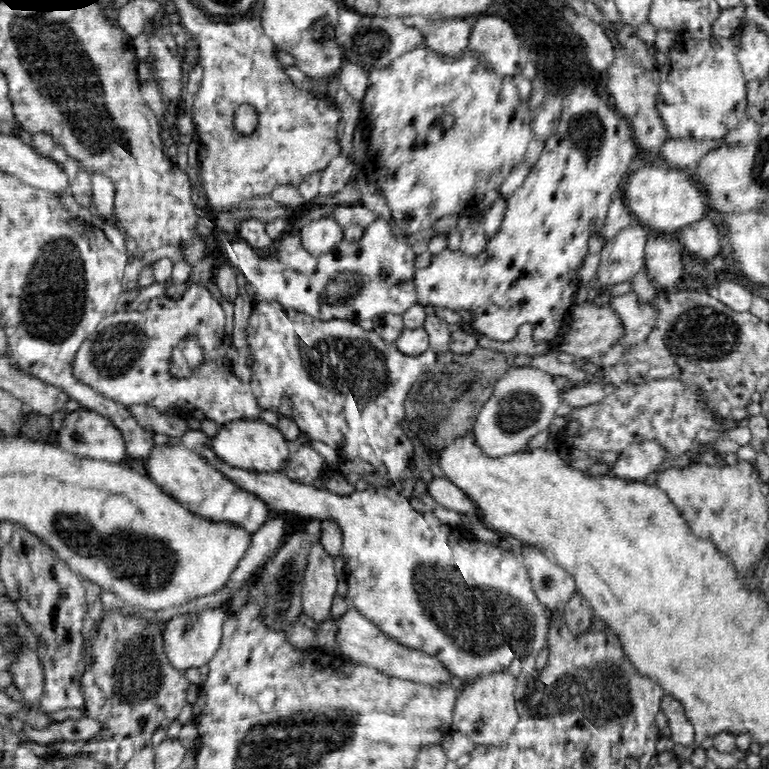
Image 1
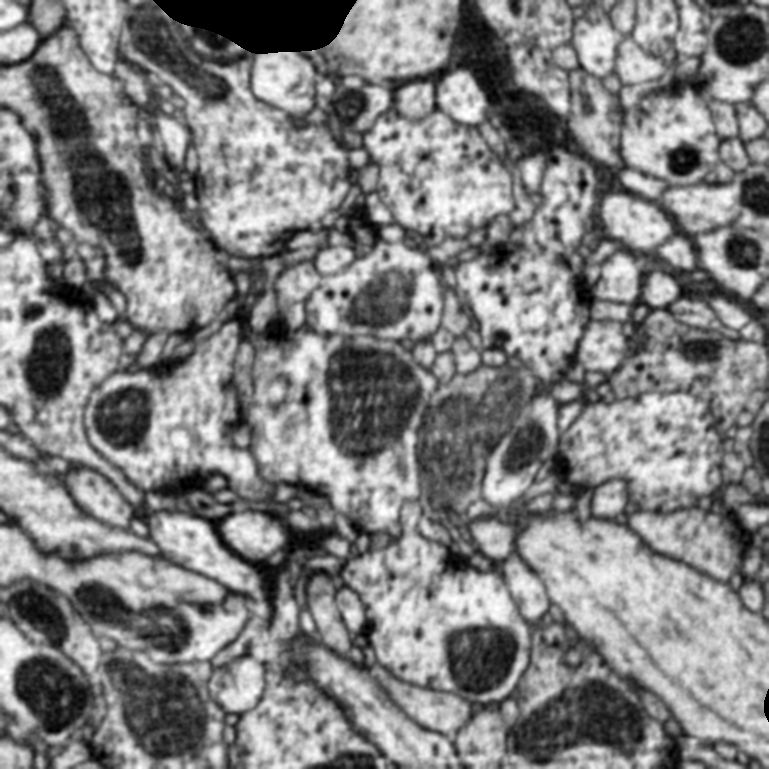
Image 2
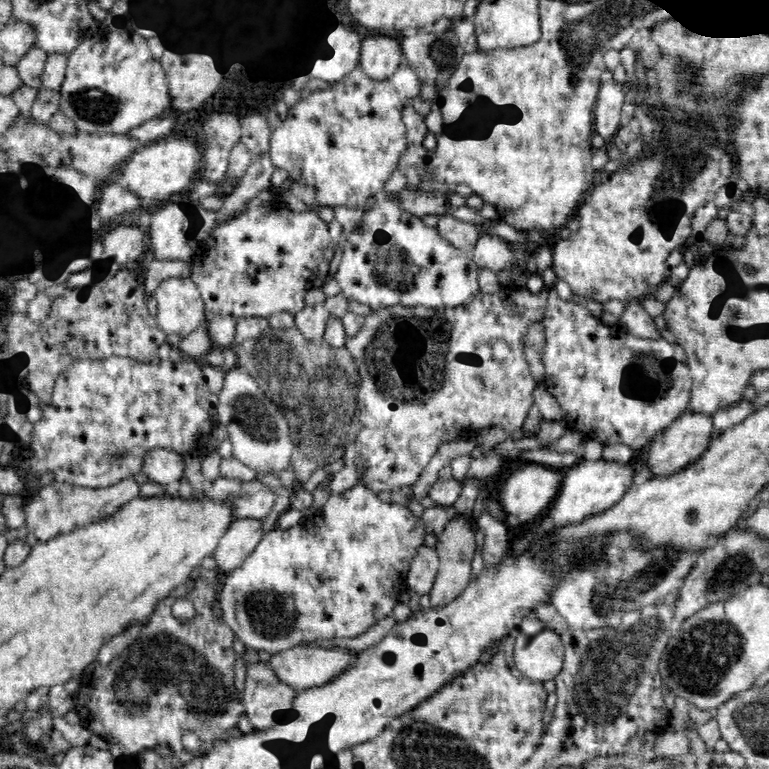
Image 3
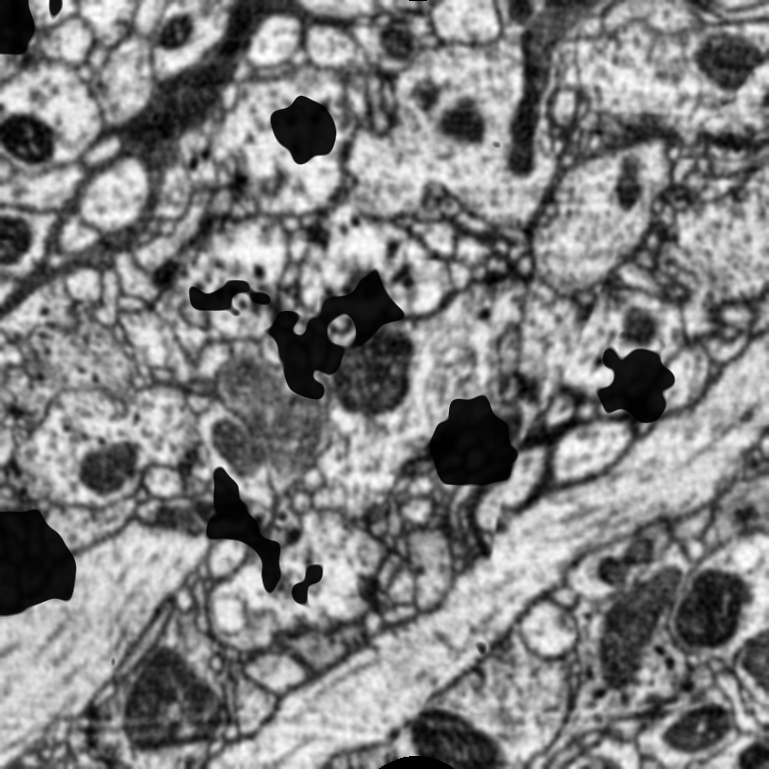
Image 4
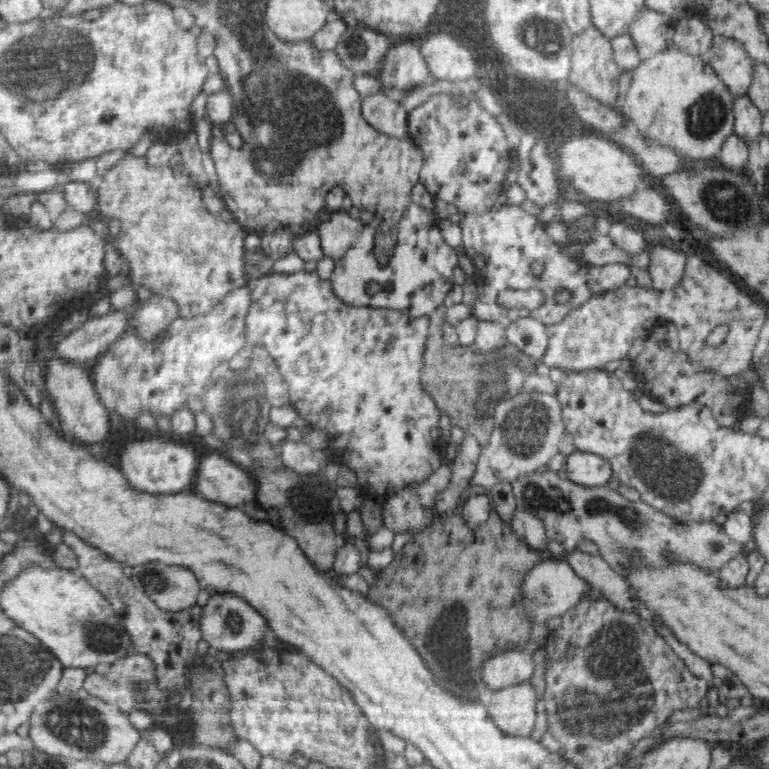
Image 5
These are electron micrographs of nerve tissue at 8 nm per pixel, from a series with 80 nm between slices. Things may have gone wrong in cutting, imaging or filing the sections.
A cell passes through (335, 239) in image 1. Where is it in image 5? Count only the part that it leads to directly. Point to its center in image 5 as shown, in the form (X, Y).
(336, 235)

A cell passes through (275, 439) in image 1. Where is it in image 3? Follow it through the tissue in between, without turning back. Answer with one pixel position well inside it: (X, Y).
(529, 490)

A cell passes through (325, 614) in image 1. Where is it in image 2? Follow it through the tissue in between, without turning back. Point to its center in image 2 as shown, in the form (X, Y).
(321, 588)

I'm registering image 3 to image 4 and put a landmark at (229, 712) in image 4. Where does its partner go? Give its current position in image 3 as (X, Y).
(234, 704)

